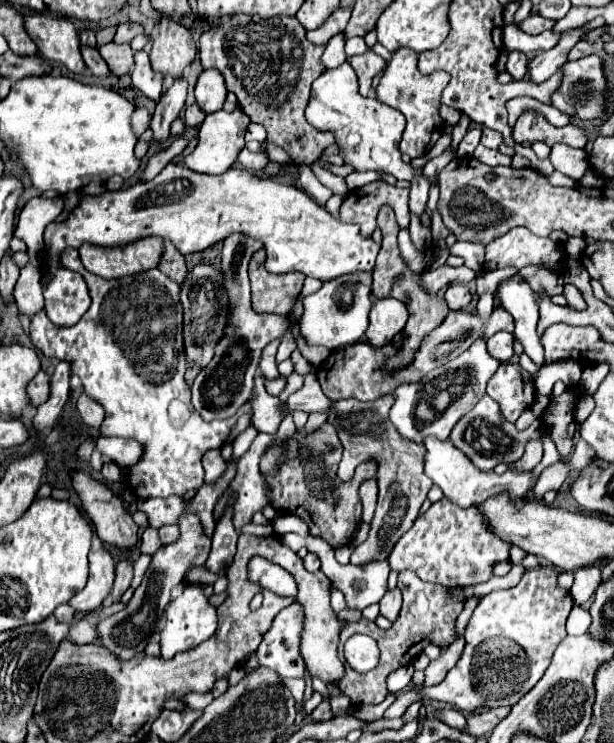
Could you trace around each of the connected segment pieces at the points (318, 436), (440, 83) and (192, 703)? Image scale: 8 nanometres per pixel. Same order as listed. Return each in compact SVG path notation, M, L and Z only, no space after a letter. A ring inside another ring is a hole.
M323 423L317 431L309 435L293 435L287 443L287 463L275 471L275 465L279 461L281 449L273 445L263 455L263 471L269 475L271 485L271 501L275 509L293 513L301 517L309 525L311 535L323 537L331 547L341 547L351 543L351 537L355 535L355 529L361 521L361 499L359 499L359 485L365 479L375 477L377 463L365 461L355 469L355 475L351 481L337 479L337 465L341 461L341 441L337 437L337 429L331 423ZM329 445L335 447L333 453L329 453ZM335 497L341 497L339 503L335 503Z
M399 49L393 53L387 69L381 75L381 81L375 89L375 97L377 101L399 109L405 119L407 119L407 127L401 139L401 153L407 153L411 159L415 157L427 157L427 153L431 151L431 147L435 145L435 141L441 137L443 133L443 119L439 117L439 95L447 85L447 73L443 71L435 71L431 75L421 75L417 69L417 53L411 49Z
M189 693L183 697L183 701L191 709L205 709L211 701L213 701L213 695L211 693L205 693L205 695L197 695L197 693Z

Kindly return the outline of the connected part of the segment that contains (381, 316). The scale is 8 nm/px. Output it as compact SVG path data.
M379 299L369 313L367 341L379 347L391 341L407 323L407 307L397 299Z

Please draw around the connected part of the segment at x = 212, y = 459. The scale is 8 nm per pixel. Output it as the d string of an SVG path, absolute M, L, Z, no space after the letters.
M209 451L203 455L203 469L205 469L205 483L213 485L231 465L231 461L221 457L221 451Z

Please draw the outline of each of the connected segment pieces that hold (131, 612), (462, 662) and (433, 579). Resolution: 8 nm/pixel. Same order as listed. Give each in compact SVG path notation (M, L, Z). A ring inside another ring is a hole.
M191 513L183 515L181 521L179 521L179 531L181 531L181 535L175 543L161 547L153 555L151 569L147 571L147 577L143 577L143 583L137 587L137 591L131 597L131 601L127 603L127 607L97 623L101 643L107 649L111 649L111 653L125 657L125 659L141 655L145 645L149 643L151 635L157 631L157 621L161 619L161 613L163 613L165 605L169 603L171 589L183 581L183 577L187 575L187 571L191 567L203 565L203 561L207 559L209 549L211 549L211 539L205 537L203 527L199 523L199 517L191 515Z
M543 563L537 569L527 569L519 585L505 591L493 591L479 601L465 629L465 651L447 677L433 687L397 693L397 701L385 711L385 717L401 717L411 703L423 699L447 703L461 713L515 705L549 667L553 651L565 637L565 621L571 607L573 597L569 591L557 587L557 573L553 567ZM495 637L511 639L525 653L495 653Z
M441 499L415 519L413 527L391 549L387 563L397 573L411 569L423 581L455 589L459 585L477 585L491 579L493 567L509 561L511 547L511 543L499 539L497 533L491 531L489 521L479 507L459 509L447 499Z

